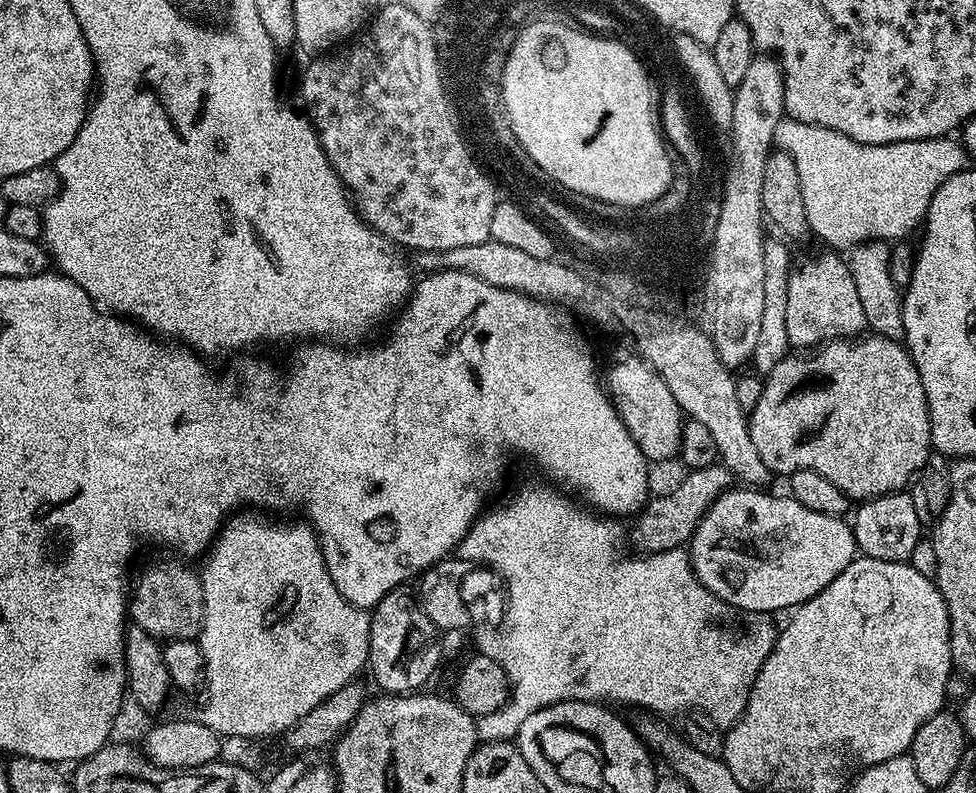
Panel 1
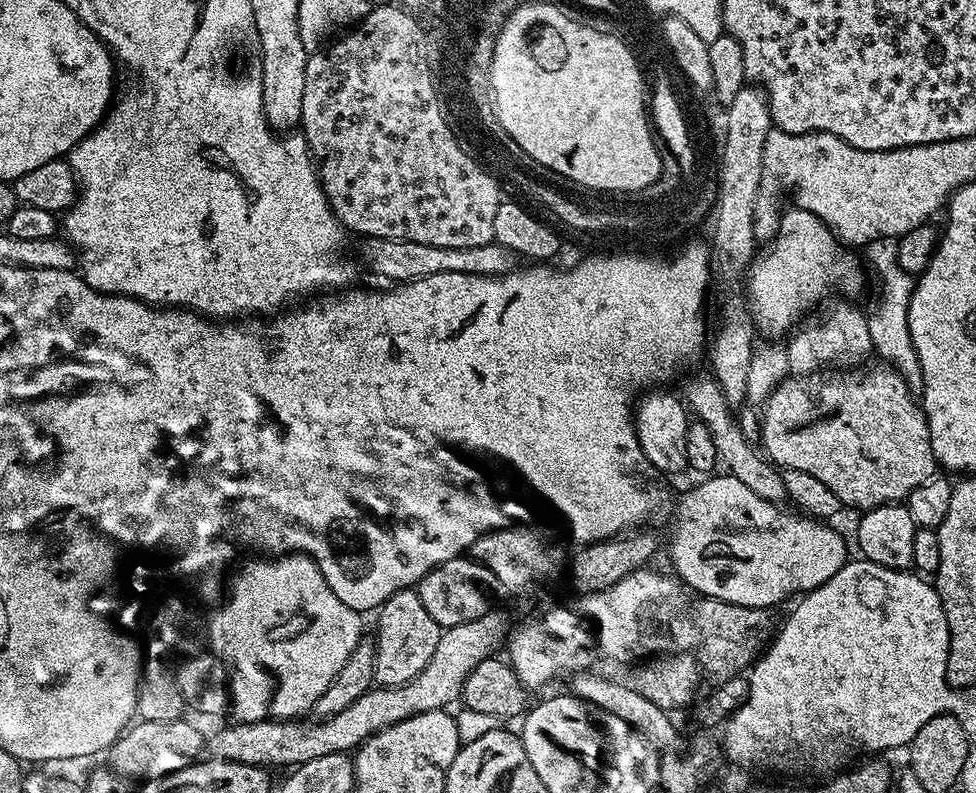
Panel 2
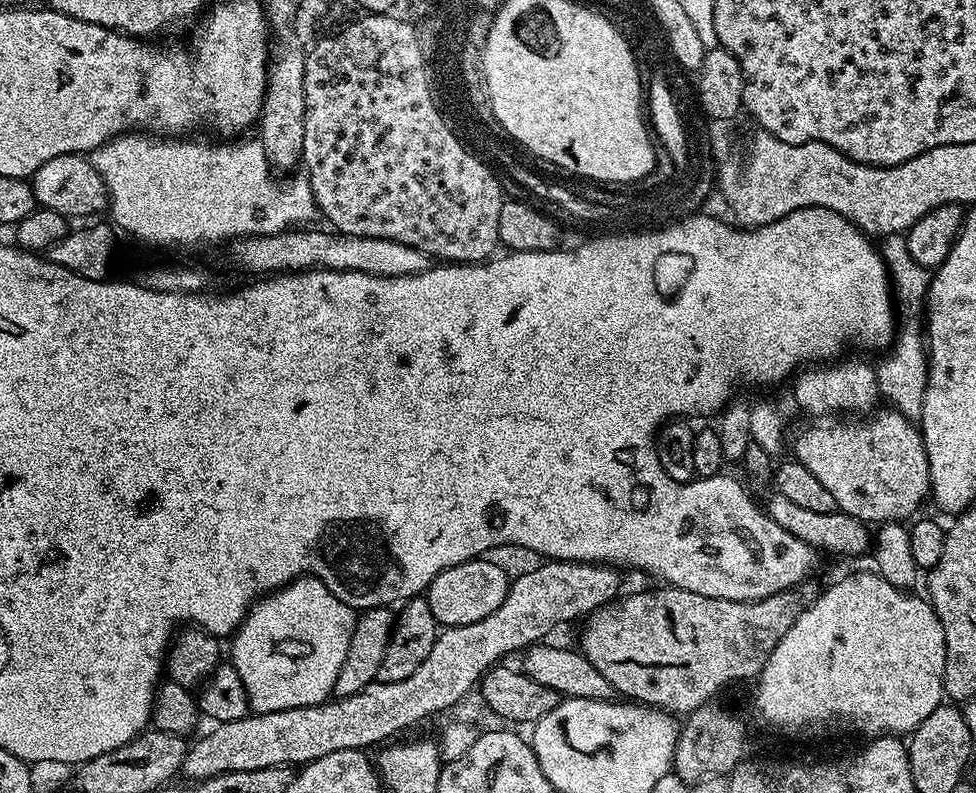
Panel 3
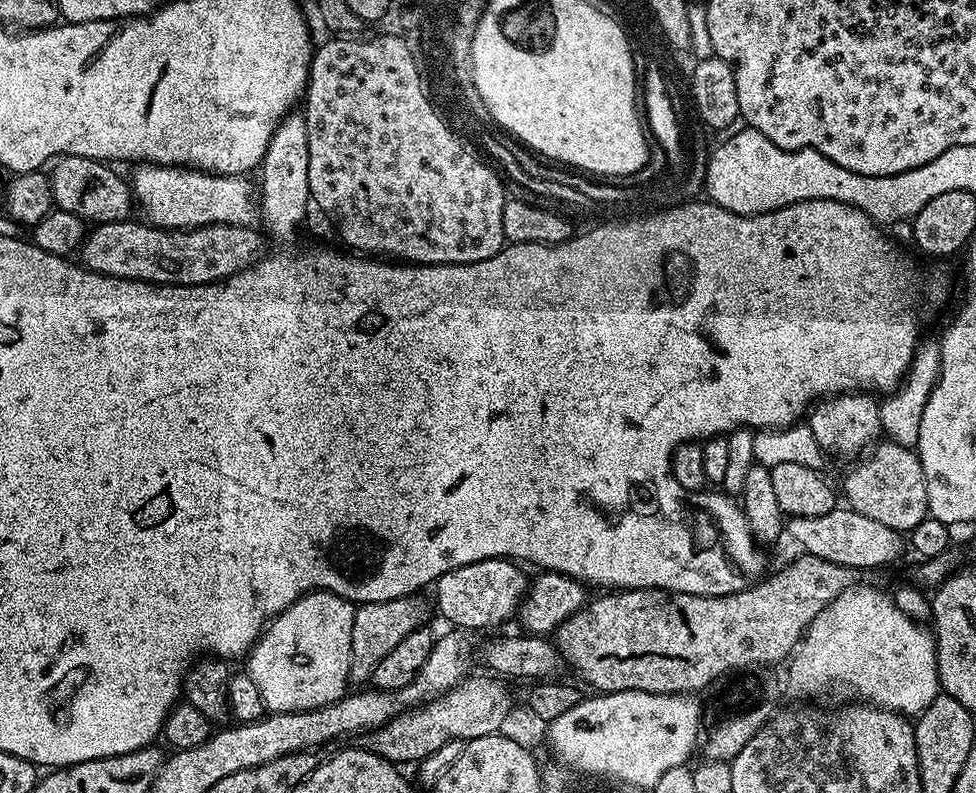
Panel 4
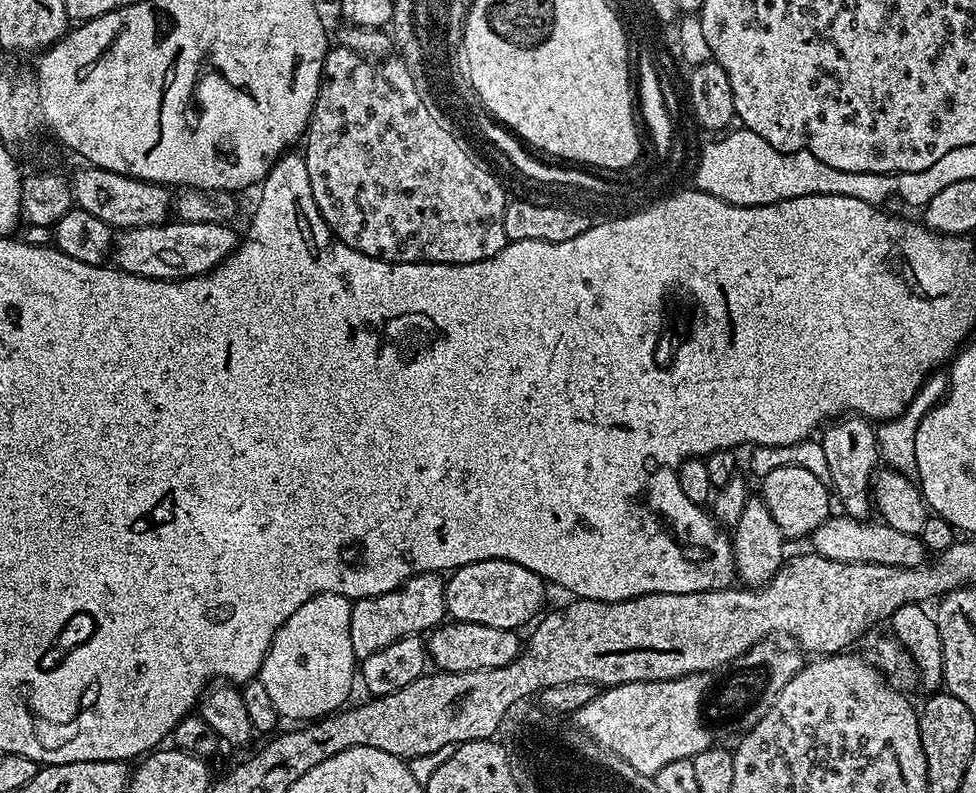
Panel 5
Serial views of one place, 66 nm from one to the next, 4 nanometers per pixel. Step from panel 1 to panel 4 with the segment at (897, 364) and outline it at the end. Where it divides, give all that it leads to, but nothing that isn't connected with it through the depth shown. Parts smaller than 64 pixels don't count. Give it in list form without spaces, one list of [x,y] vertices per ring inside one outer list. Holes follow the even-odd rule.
[[[885,439],[883,442],[877,443],[875,447],[871,449],[861,459],[859,462],[853,463],[856,464],[852,469],[849,470],[848,473],[844,476],[844,492],[842,488],[842,496],[846,499],[847,507],[853,508],[855,512],[858,514],[866,514],[866,518],[874,518],[874,522],[882,522],[882,526],[890,526],[894,530],[898,530],[899,532],[910,534],[914,530],[914,526],[918,526],[918,522],[922,522],[923,520],[929,519],[930,513],[928,510],[928,499],[926,498],[926,478],[922,474],[922,466],[920,465],[920,457],[916,455],[915,451],[910,448],[904,448],[900,444],[895,444],[893,440]]]

